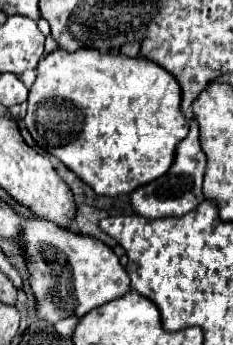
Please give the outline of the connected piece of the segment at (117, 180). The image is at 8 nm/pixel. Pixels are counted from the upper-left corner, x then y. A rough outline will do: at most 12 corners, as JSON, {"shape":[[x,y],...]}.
{"shape":[[56,48],[24,122],[94,192],[156,180],[188,136],[142,56]]}

